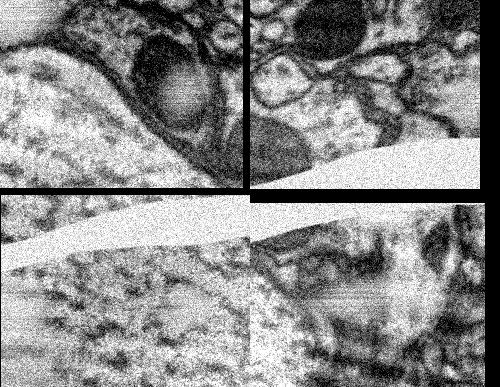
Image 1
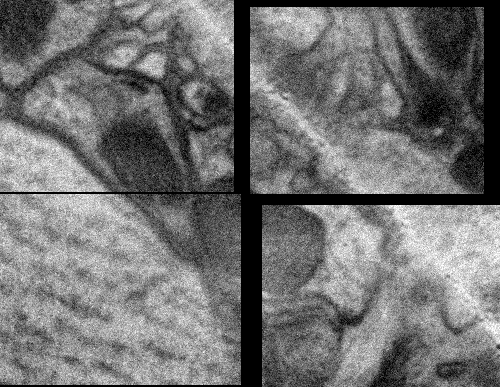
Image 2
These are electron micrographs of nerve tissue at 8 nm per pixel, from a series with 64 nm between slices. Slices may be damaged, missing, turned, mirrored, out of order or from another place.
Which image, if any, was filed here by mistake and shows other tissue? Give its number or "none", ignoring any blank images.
none

